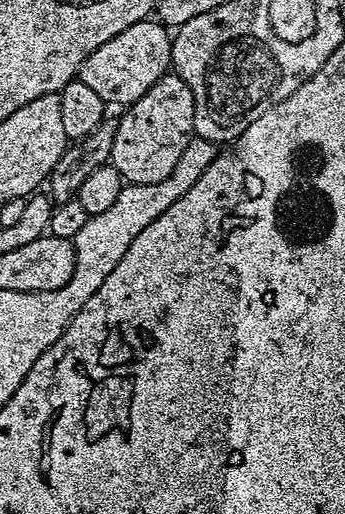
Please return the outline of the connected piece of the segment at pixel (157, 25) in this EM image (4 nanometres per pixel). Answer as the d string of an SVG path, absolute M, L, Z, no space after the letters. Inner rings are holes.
M145 20L122 28L118 36L110 36L106 44L101 44L86 56L80 66L78 80L89 86L97 96L102 96L106 104L112 102L119 108L127 108L138 101L163 74L169 73L172 64L173 35L169 27L159 20Z

